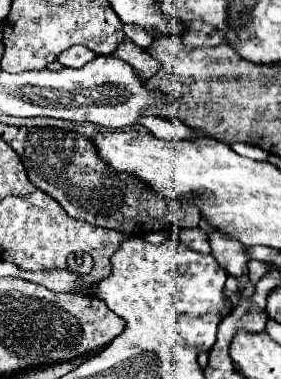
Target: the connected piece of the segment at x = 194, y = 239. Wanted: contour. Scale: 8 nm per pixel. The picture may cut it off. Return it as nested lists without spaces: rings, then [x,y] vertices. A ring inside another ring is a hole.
[[[200,228],[172,230],[178,234],[180,241],[185,243],[187,247],[191,247],[193,251],[197,251],[201,255],[209,255],[211,253],[209,239],[207,239],[207,235]]]

